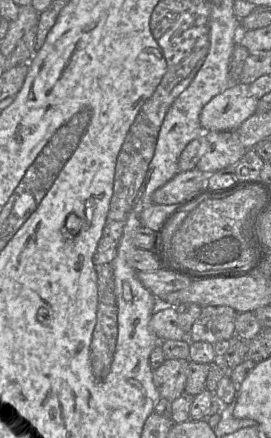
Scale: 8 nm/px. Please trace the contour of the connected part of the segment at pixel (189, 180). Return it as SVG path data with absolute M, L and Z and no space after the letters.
M197 167L188 171L179 171L166 184L152 194L153 204L174 205L205 186L207 174Z

